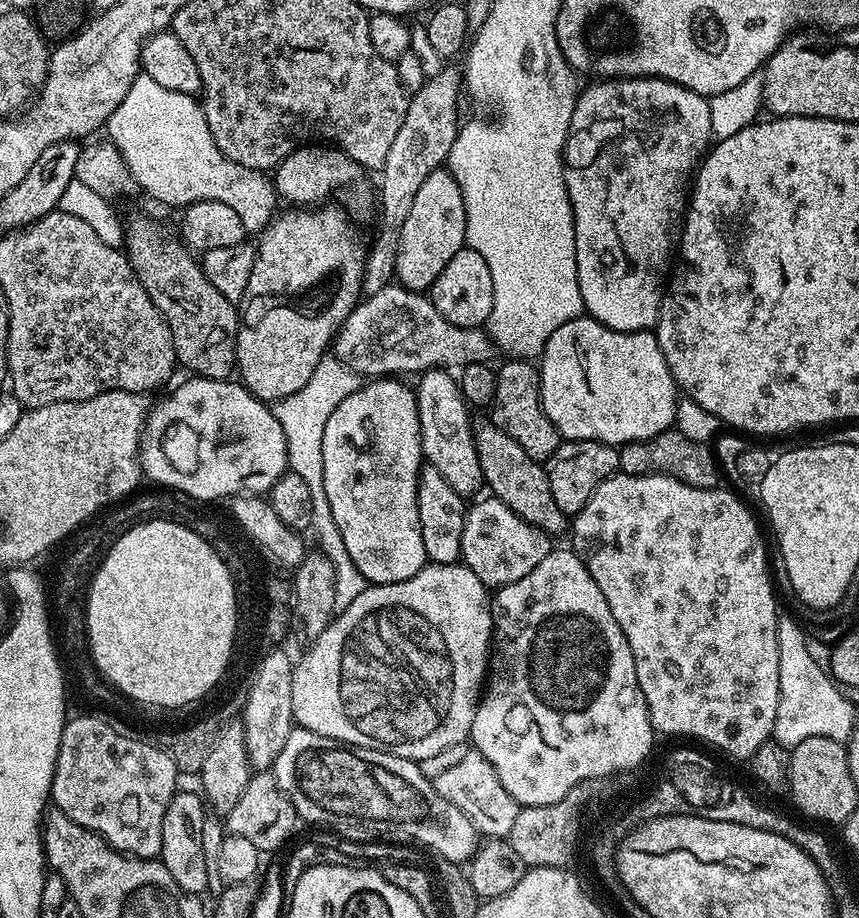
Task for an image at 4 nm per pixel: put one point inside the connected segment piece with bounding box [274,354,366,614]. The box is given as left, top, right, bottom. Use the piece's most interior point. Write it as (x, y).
(302, 415)

